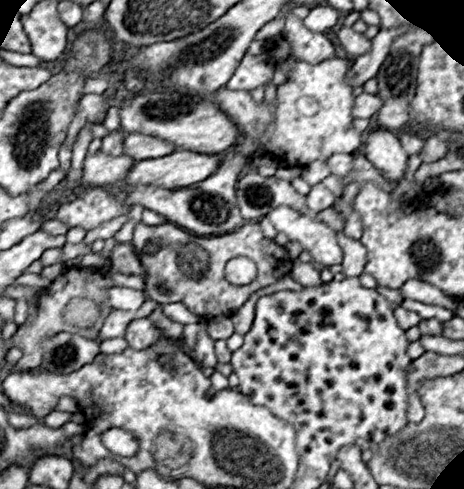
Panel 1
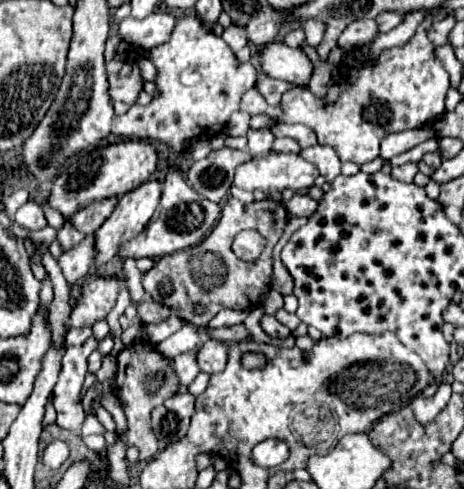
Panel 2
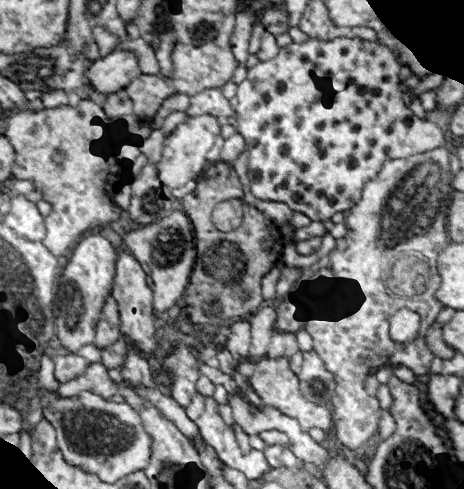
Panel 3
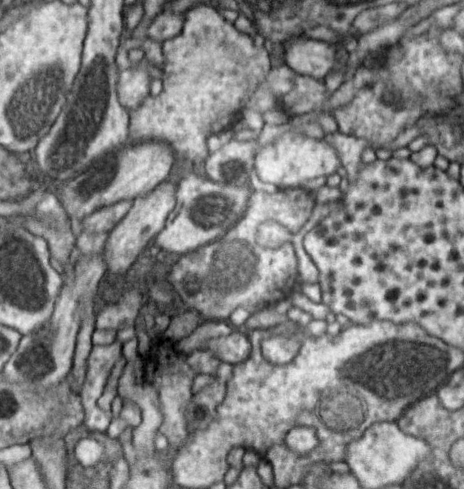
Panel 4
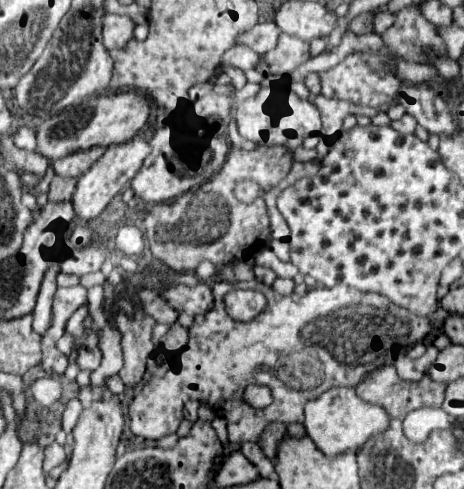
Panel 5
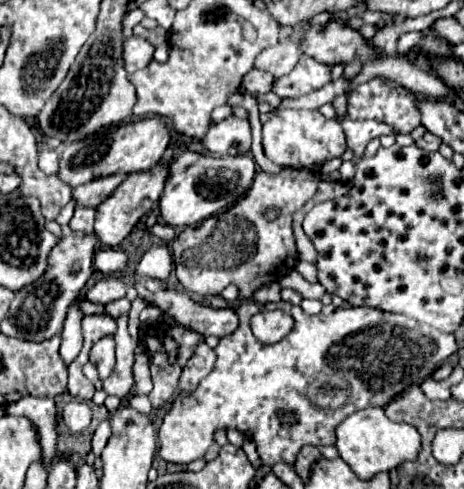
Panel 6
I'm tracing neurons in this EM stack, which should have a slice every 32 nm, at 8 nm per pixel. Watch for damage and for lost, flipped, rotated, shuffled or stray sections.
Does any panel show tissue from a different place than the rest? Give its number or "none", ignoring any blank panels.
none

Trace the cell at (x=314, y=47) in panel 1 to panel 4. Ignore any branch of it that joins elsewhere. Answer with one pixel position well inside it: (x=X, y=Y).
(x=168, y=24)

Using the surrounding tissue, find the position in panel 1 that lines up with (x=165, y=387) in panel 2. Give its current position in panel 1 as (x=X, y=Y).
(x=85, y=323)

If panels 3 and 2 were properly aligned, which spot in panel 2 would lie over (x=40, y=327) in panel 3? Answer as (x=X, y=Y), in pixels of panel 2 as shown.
(x=45, y=167)

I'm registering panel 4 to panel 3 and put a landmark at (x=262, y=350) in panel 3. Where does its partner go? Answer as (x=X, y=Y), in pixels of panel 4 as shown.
(x=190, y=348)

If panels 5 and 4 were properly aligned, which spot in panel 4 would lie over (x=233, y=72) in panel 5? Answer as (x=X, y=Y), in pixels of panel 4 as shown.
(x=249, y=118)

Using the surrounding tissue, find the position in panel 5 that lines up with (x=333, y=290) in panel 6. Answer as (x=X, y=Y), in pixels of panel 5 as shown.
(x=307, y=269)

